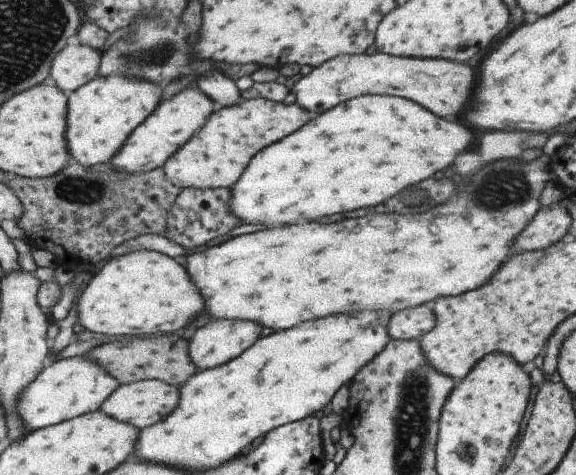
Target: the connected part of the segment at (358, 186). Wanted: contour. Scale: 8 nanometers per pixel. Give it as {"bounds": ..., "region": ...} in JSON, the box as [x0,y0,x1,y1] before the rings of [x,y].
{"bounds":[231,96,473,228],"region":[[[361,96],[361,98],[352,98],[347,102],[337,105],[331,110],[327,110],[321,116],[315,115],[315,120],[311,120],[309,124],[305,124],[301,130],[297,130],[295,134],[291,134],[289,138],[283,138],[281,142],[276,142],[271,146],[261,150],[259,154],[251,162],[249,162],[249,170],[245,170],[245,174],[241,176],[241,180],[237,182],[237,186],[232,188],[233,200],[231,200],[231,214],[235,214],[241,222],[245,224],[257,224],[257,226],[265,226],[265,228],[273,228],[273,226],[289,226],[289,224],[305,224],[311,220],[319,220],[325,216],[337,216],[337,214],[349,214],[355,212],[363,206],[377,206],[381,202],[387,202],[389,198],[397,196],[399,192],[403,192],[405,188],[409,188],[411,184],[417,184],[429,176],[433,176],[439,170],[445,170],[447,166],[453,166],[455,158],[465,152],[465,148],[471,144],[473,134],[471,130],[463,128],[463,124],[459,122],[449,122],[445,118],[435,116],[433,112],[425,110],[423,106],[419,106],[417,102],[411,102],[407,98],[393,98],[393,96]]]}

